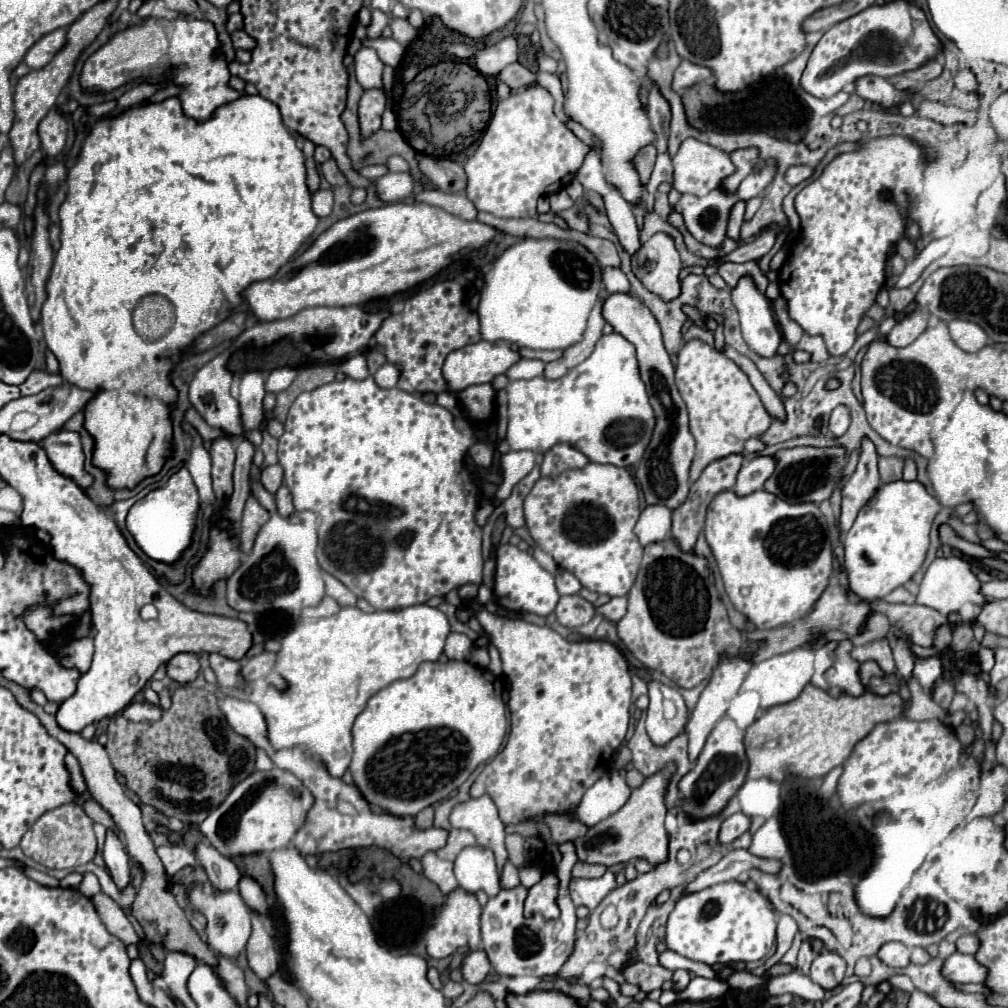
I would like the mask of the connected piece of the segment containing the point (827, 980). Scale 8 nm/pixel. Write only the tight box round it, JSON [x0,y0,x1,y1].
[810,952,846,990]

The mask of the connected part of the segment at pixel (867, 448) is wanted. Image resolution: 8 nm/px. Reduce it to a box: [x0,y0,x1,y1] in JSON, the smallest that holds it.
[840,438,880,534]

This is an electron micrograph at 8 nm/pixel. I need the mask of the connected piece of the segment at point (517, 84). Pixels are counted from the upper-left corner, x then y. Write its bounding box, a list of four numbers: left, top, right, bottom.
[500,62,536,90]

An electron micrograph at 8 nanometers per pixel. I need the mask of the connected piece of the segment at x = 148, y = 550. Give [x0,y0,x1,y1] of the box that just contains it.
[126,466,200,564]

